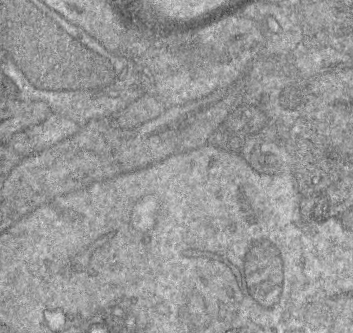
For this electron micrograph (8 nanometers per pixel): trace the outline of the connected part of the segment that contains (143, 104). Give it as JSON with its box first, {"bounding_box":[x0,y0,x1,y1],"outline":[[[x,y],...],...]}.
{"bounding_box":[111,94,166,129],"outline":[[[143,94],[129,104],[124,110],[111,117],[113,124],[122,129],[130,129],[158,117],[166,110],[166,106],[157,98]]]}

